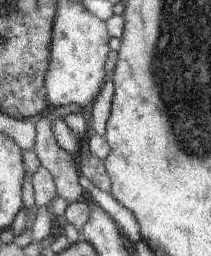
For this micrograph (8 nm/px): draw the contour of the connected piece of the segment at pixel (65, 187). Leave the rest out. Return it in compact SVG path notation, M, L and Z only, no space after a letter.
M70 104L60 107L50 107L35 124L36 138L33 151L39 163L49 170L55 184L55 194L69 204L87 201L86 190L79 184L80 172L77 163L69 154L59 147L53 135L51 124L55 120L63 120L69 114L79 114L82 107Z

